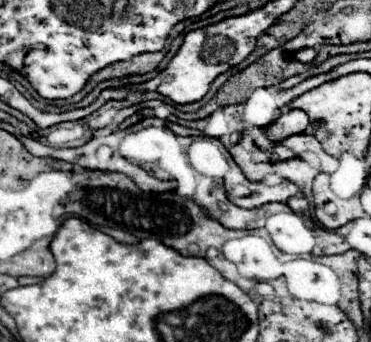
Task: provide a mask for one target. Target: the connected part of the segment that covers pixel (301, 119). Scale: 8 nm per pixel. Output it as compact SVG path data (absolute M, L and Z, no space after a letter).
M290 109L290 111L284 111L270 127L266 127L266 137L272 143L280 143L280 141L288 139L290 135L304 133L308 125L310 125L310 121L304 111Z

